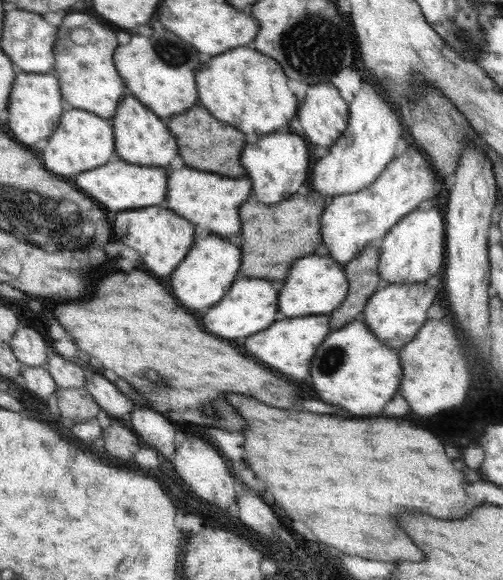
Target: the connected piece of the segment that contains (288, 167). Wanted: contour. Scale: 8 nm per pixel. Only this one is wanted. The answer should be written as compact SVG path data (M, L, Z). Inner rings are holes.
M276 133L268 134L256 140L254 144L244 146L244 168L248 170L248 178L252 178L252 194L258 202L264 204L276 204L291 194L294 194L306 180L308 180L308 172L310 172L310 152L306 146L306 140L302 136L296 136L295 133Z

